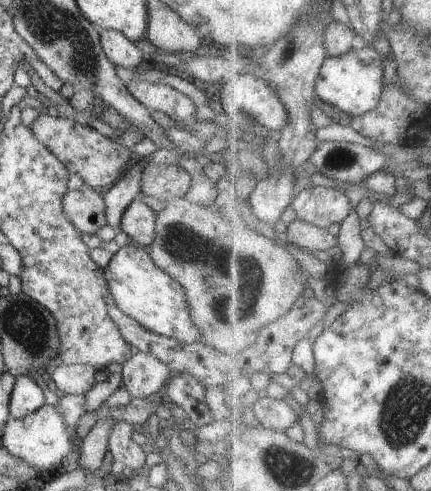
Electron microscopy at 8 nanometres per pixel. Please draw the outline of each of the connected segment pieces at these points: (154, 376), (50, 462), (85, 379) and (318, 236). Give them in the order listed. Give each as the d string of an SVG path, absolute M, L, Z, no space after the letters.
M142 351L132 355L122 366L120 375L132 400L164 390L173 375L165 362Z
M42 405L33 413L21 419L8 421L1 434L1 445L11 454L25 460L39 472L52 474L60 472L60 464L72 450L76 450L81 442L77 435L77 426L70 429L65 425L62 415L52 405Z
M90 365L57 366L51 378L60 392L69 395L85 395L96 384L94 374L96 370Z
M298 217L287 230L288 240L297 246L310 250L329 250L340 244L337 236L330 234L328 229Z

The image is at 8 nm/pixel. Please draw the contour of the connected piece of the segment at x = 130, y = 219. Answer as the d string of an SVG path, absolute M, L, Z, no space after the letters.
M136 196L119 220L120 231L126 232L132 243L148 248L155 237L156 217L157 213Z

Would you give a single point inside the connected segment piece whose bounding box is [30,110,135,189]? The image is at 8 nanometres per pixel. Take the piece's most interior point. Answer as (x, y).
(99, 161)

